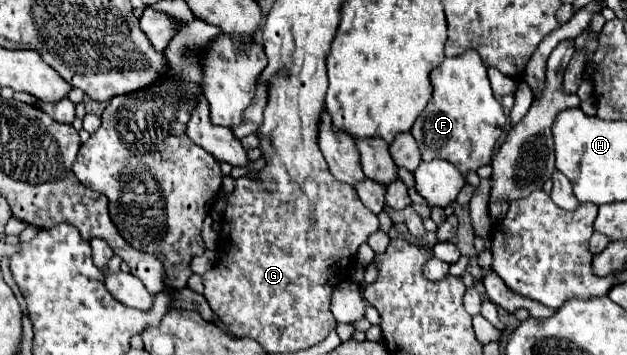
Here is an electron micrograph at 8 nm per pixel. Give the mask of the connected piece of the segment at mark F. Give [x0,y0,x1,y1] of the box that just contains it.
[411,50,505,174]

